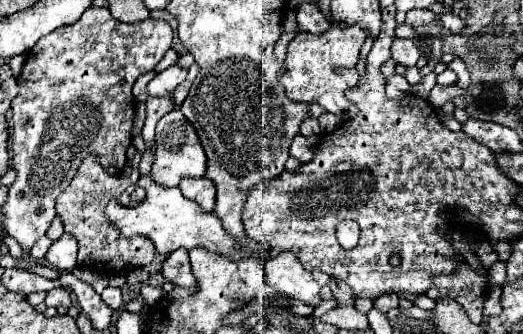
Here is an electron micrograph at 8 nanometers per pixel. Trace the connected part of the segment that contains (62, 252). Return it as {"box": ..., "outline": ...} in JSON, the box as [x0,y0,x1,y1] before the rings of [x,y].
{"box":[45,233,77,271],"outline":[[[63,233],[61,239],[53,241],[53,245],[49,247],[45,259],[57,271],[75,269],[75,265],[77,265],[77,241],[71,235]]]}

